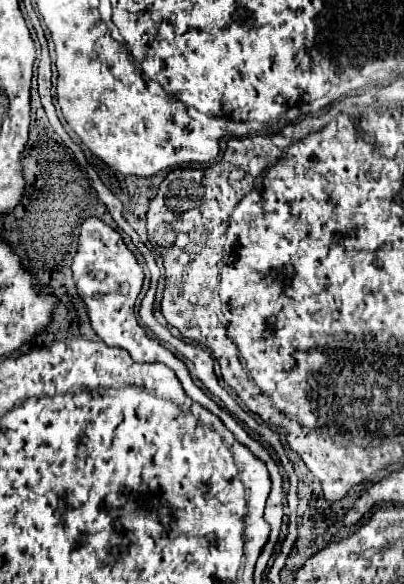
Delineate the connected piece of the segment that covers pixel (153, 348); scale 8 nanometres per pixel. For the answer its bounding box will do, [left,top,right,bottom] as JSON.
[72,218,284,546]

